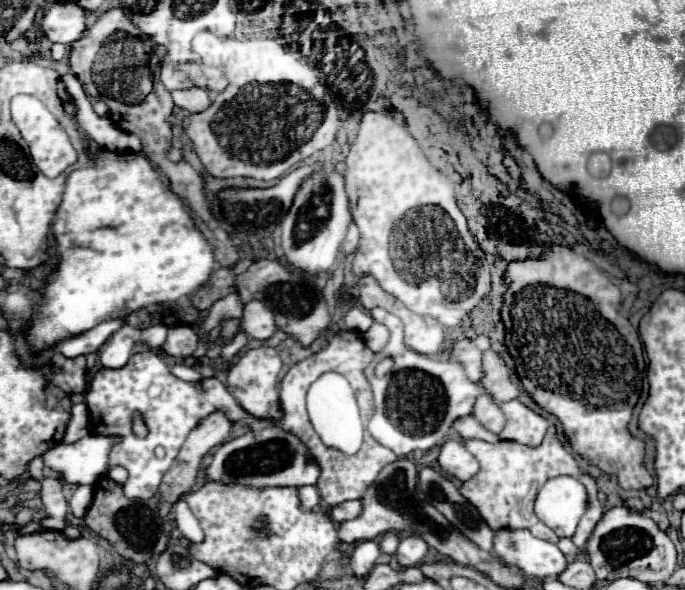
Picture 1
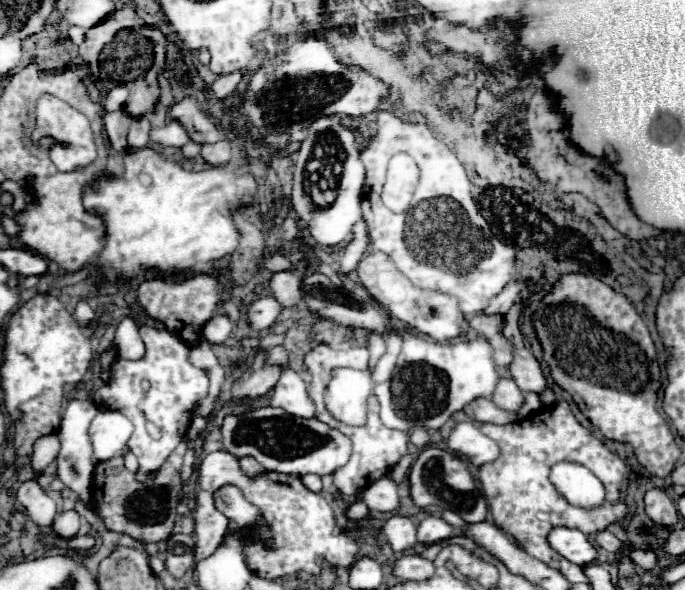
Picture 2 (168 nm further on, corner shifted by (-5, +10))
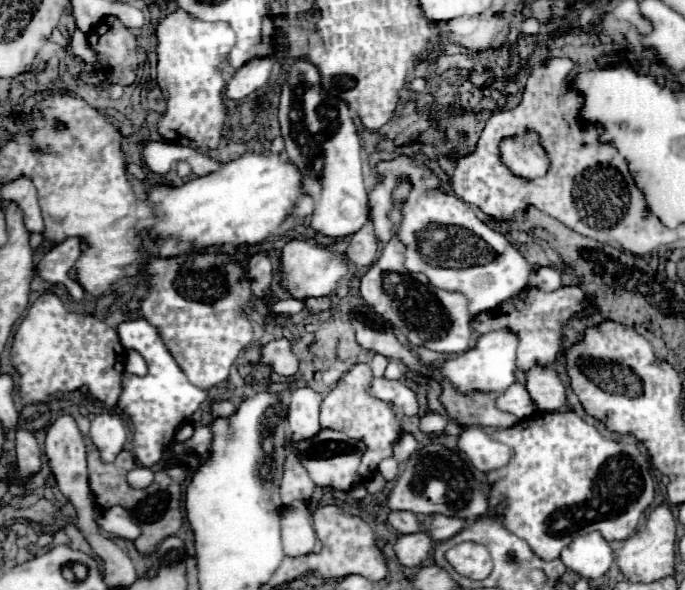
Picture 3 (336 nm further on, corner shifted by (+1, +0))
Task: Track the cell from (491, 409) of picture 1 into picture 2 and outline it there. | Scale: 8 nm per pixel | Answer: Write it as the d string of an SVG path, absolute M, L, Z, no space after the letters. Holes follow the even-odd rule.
M504 377L498 381L498 387L496 387L492 401L496 401L496 405L500 405L500 409L518 411L524 405L524 393L518 389L514 379Z

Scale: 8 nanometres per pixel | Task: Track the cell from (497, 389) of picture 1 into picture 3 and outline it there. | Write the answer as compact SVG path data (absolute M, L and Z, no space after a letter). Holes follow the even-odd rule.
M532 367L526 371L526 391L538 411L558 411L566 401L564 385L550 367Z

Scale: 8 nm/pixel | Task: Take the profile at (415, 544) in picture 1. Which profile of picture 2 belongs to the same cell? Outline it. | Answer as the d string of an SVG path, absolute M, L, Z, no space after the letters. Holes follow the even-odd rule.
M428 515L418 525L418 541L422 545L432 545L432 543L438 543L438 541L444 541L444 539L452 537L452 533L454 533L454 527L438 515Z

